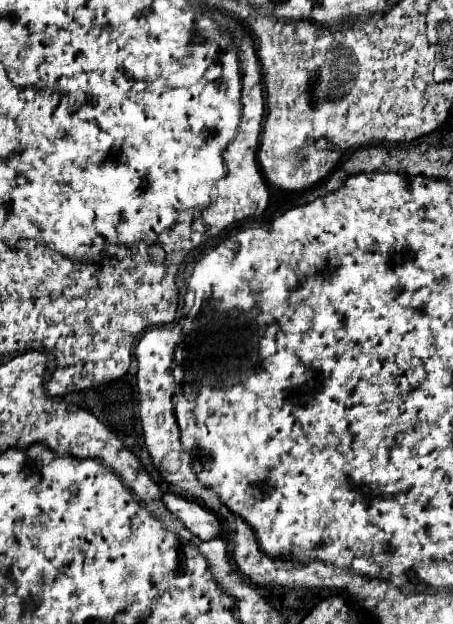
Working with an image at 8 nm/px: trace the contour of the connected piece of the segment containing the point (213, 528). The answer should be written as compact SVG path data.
M166 494L164 504L200 540L206 542L206 540L218 538L222 534L222 524L218 520L218 516L214 512L210 512L208 508L204 508L202 504L198 504L194 500L186 500L178 494Z

